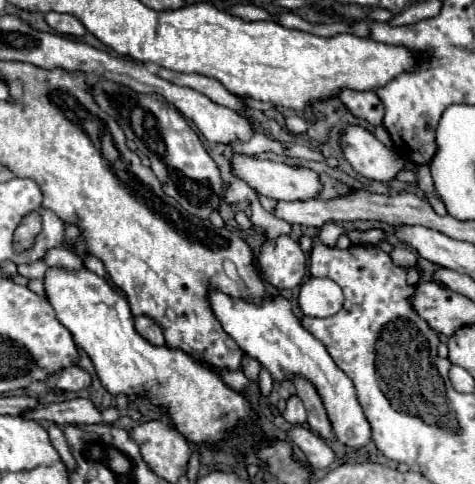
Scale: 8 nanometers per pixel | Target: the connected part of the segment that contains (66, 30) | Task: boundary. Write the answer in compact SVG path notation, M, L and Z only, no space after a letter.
M49 11L49 13L45 13L45 21L47 21L47 25L53 31L57 31L61 35L71 35L71 37L79 39L79 37L83 37L87 33L87 29L83 27L83 23L77 17L73 17L73 15Z

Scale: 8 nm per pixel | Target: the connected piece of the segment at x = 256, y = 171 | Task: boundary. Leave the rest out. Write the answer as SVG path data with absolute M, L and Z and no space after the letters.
M235 155L231 159L231 175L243 179L259 195L267 195L267 197L273 197L277 201L313 199L321 191L319 175L311 169L295 169L291 165L285 165L285 163L275 163L275 161L247 157L247 155Z

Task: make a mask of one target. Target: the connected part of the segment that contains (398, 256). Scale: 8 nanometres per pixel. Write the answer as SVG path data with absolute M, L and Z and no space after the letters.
M403 244L395 245L393 251L389 253L391 261L403 269L409 269L409 267L415 267L417 265L417 255L411 251L408 246Z

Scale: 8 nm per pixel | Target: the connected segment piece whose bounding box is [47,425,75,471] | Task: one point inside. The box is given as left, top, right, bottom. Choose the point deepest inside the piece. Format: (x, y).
(57, 438)

